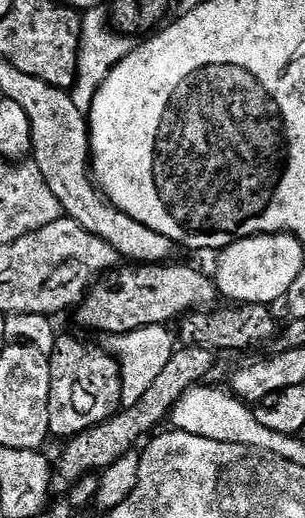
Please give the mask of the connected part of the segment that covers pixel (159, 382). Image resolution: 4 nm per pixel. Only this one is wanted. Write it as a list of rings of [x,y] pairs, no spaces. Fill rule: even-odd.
[[[179,346],[175,350],[174,356],[168,361],[168,365],[164,365],[160,377],[156,377],[156,381],[152,381],[152,385],[148,385],[148,389],[144,389],[144,397],[140,397],[140,401],[136,401],[136,405],[122,407],[108,421],[87,431],[81,431],[63,446],[66,448],[63,449],[58,463],[56,459],[53,464],[50,476],[53,494],[60,495],[60,497],[65,496],[68,491],[73,489],[74,484],[81,479],[82,475],[102,473],[105,467],[106,470],[113,468],[115,461],[120,456],[131,454],[135,450],[134,446],[138,442],[141,444],[155,430],[153,427],[161,419],[163,422],[169,416],[176,401],[188,388],[201,384],[205,380],[202,378],[213,369],[214,359],[215,356],[204,347]]]

